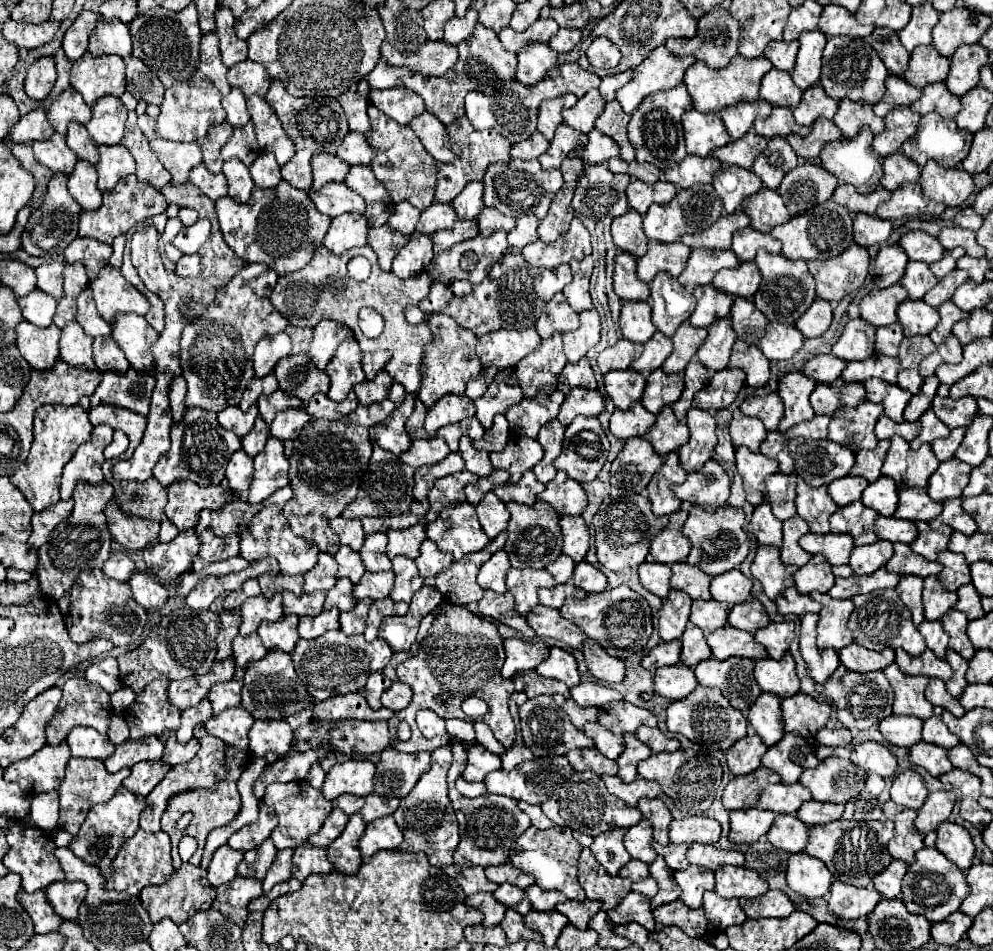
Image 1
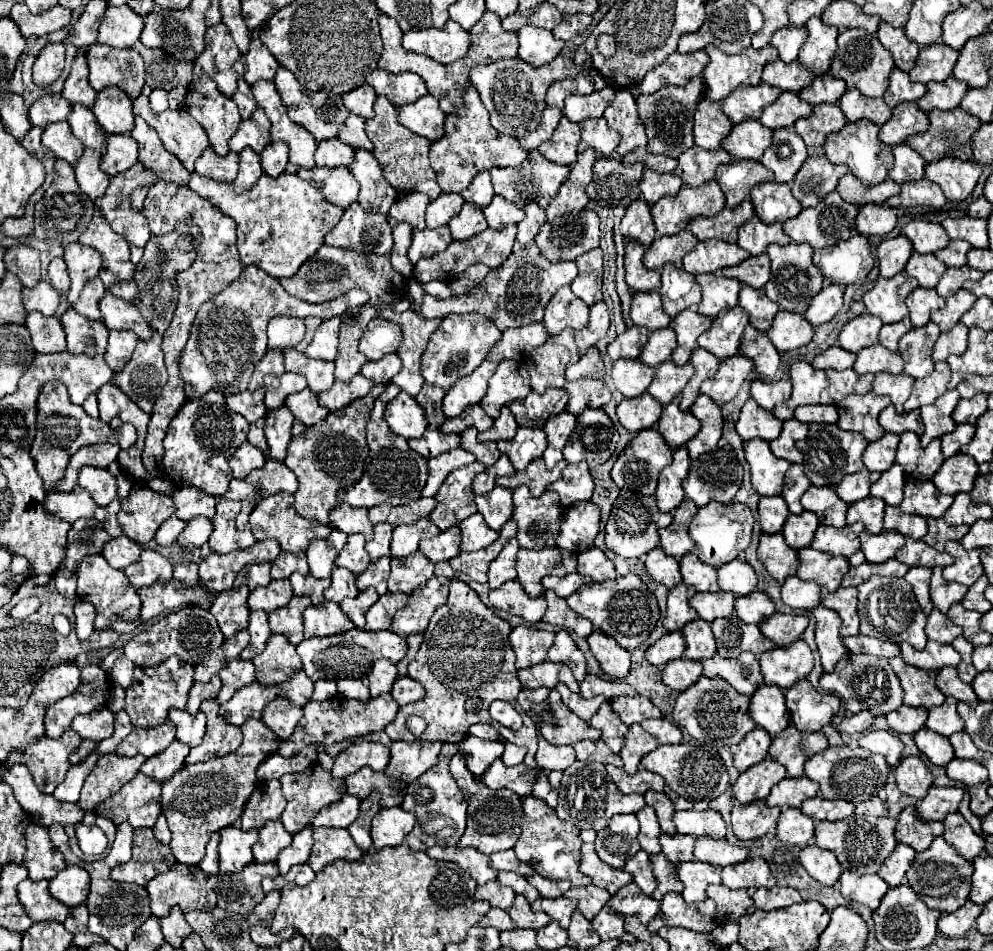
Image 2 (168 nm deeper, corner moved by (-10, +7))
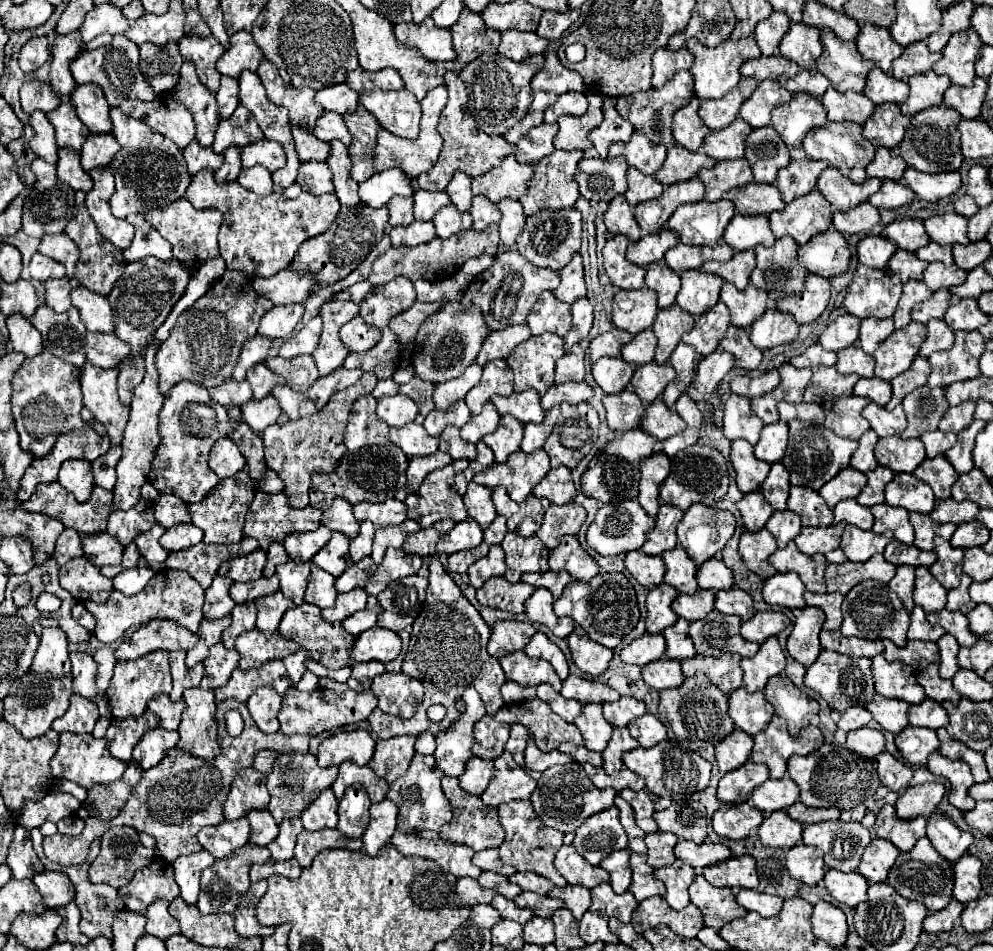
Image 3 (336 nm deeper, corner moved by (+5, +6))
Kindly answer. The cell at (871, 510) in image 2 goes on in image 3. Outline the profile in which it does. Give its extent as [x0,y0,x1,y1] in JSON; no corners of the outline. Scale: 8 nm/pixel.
[833,499,875,529]

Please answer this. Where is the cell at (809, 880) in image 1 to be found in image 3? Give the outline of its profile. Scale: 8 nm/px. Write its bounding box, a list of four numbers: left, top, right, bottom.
[787,845,825,885]

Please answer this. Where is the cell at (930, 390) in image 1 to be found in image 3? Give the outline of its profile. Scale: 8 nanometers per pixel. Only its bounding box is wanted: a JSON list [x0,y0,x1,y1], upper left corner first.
[885,357,929,411]

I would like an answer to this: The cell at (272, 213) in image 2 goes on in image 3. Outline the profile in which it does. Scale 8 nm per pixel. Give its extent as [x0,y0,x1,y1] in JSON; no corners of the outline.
[185,169,339,277]

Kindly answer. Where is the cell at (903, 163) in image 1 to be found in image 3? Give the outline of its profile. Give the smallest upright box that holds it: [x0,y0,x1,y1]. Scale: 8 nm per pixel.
[867,147,907,181]

